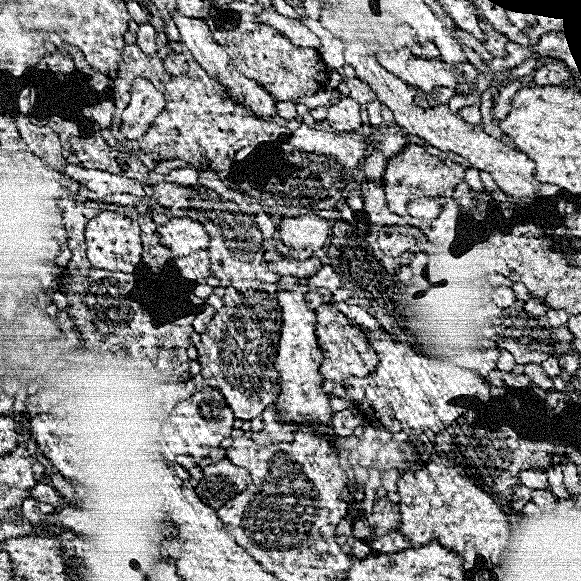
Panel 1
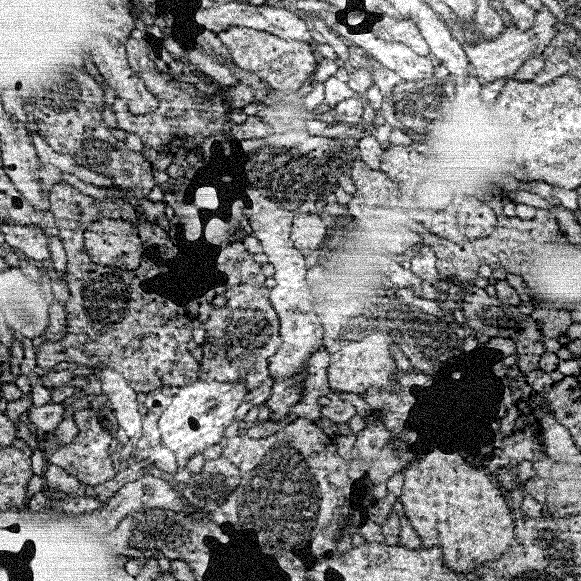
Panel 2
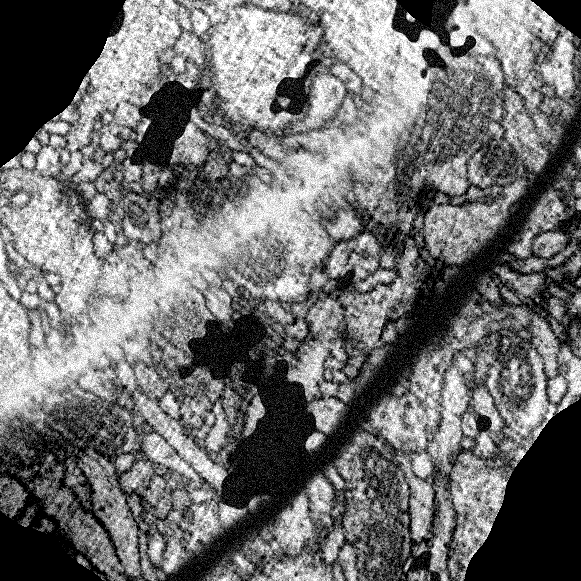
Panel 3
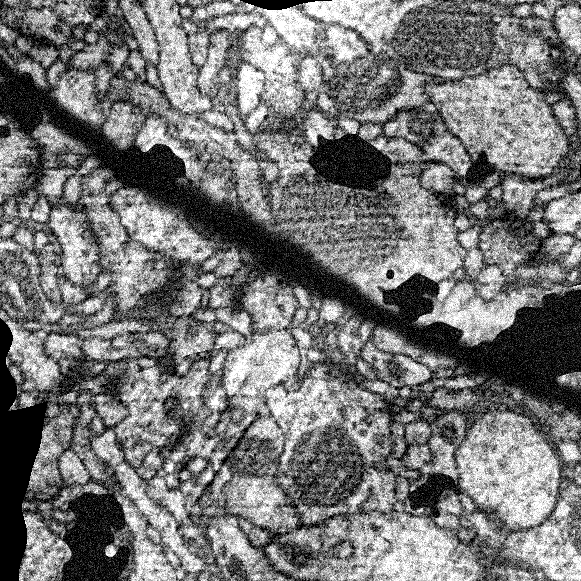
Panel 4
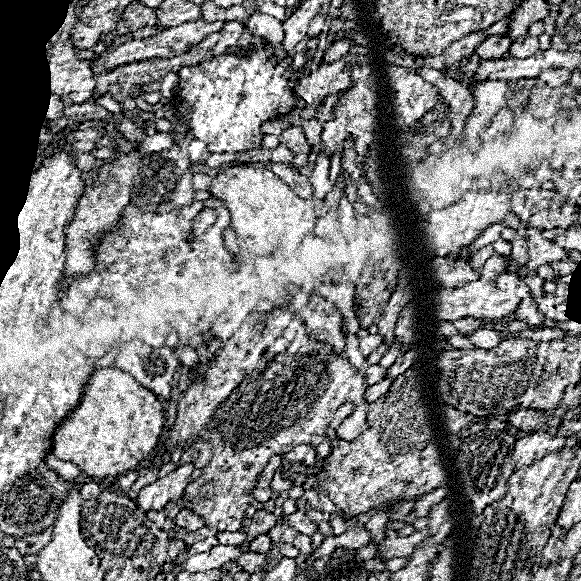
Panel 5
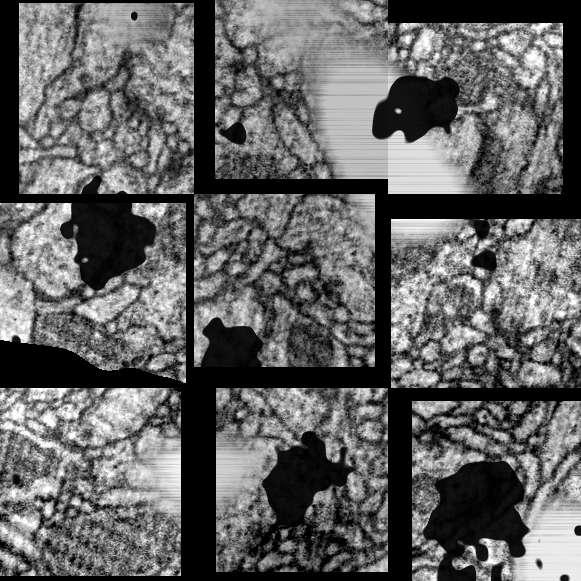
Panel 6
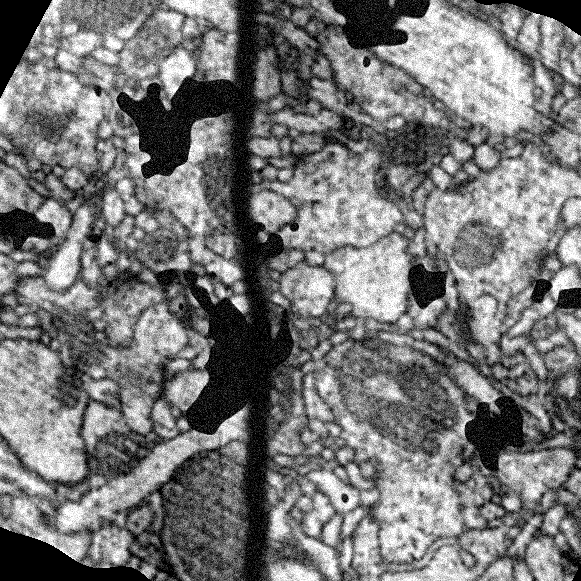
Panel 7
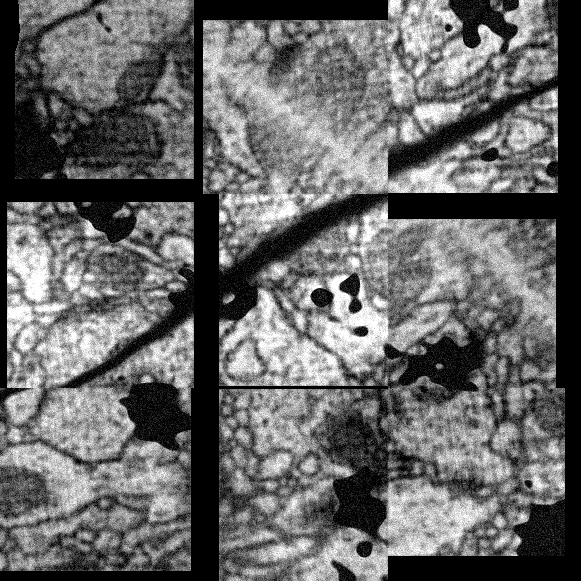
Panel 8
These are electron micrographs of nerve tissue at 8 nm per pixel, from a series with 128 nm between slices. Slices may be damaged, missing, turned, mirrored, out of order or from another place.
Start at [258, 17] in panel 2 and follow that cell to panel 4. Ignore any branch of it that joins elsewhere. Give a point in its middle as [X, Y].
[92, 56]

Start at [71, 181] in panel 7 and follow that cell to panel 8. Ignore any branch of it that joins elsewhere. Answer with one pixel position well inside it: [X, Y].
[11, 283]

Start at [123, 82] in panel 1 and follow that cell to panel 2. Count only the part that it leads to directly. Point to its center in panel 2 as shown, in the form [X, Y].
[192, 108]

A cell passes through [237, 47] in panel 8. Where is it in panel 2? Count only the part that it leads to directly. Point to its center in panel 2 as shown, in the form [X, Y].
[405, 32]

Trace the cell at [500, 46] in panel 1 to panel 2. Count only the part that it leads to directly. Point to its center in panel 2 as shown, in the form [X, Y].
[488, 24]

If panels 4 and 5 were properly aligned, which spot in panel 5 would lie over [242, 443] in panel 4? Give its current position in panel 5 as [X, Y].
[167, 170]

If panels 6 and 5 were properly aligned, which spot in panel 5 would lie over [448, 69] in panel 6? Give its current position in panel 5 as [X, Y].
[463, 448]

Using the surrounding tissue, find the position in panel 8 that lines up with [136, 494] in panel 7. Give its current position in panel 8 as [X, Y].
[220, 91]

